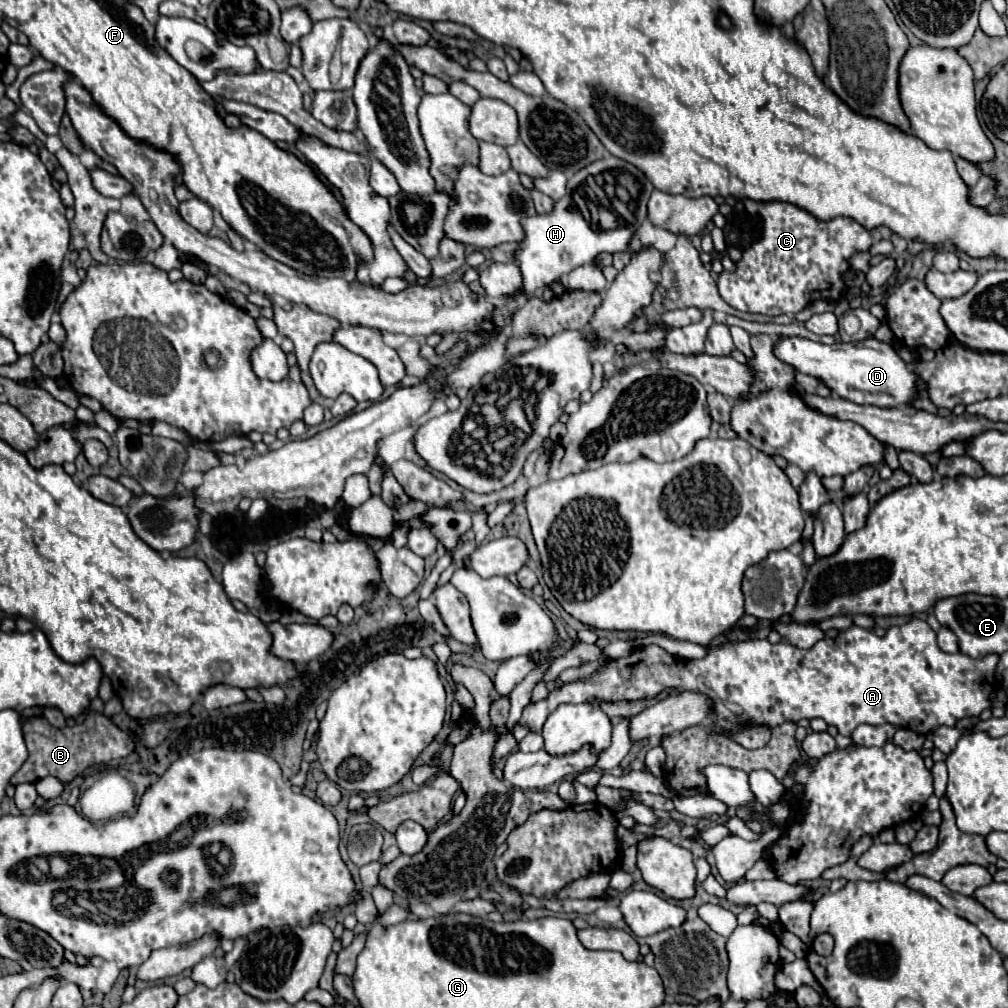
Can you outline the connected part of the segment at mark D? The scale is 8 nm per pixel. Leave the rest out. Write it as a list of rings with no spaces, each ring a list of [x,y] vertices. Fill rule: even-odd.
[[[780,336],[774,344],[774,354],[798,372],[822,380],[836,396],[856,404],[872,404],[880,408],[908,404],[922,384],[920,378],[906,368],[896,350],[886,342],[878,342],[876,338],[828,346],[800,336]]]

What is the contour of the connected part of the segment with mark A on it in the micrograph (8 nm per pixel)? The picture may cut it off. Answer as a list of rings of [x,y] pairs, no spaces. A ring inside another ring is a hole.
[[[912,618],[902,626],[892,626],[886,630],[884,636],[876,636],[866,628],[852,626],[838,634],[838,644],[832,644],[830,640],[820,640],[810,650],[800,650],[786,642],[770,644],[768,640],[728,642],[710,648],[710,652],[702,660],[686,660],[686,662],[680,660],[680,666],[678,666],[678,658],[652,644],[634,650],[626,658],[610,660],[608,666],[600,674],[594,674],[588,682],[564,684],[560,690],[552,690],[546,700],[528,704],[520,720],[526,722],[532,728],[532,732],[540,732],[546,718],[562,702],[578,704],[578,702],[592,700],[592,704],[596,704],[598,700],[624,700],[624,698],[638,700],[638,698],[652,698],[664,688],[674,686],[680,690],[698,690],[708,694],[714,700],[714,714],[718,718],[718,722],[714,724],[714,732],[722,732],[726,736],[746,722],[768,724],[774,728],[776,724],[788,720],[792,722],[800,718],[810,720],[814,716],[826,720],[826,724],[838,726],[838,732],[844,736],[850,736],[858,724],[882,724],[882,720],[900,728],[914,730],[918,734],[928,734],[930,728],[942,725],[954,726],[960,718],[980,716],[982,710],[990,708],[988,696],[992,692],[992,686],[998,686],[994,678],[996,664],[998,664],[996,654],[974,660],[962,652],[956,654],[942,652],[936,644],[936,632],[926,624],[926,620],[920,618]],[[930,670],[940,670],[940,674],[930,678]]]

